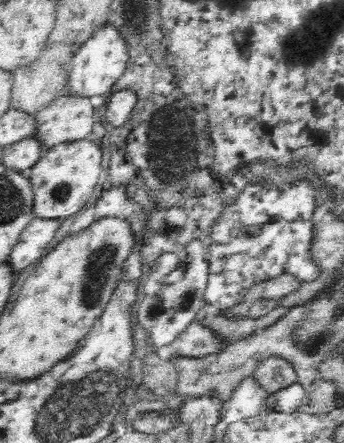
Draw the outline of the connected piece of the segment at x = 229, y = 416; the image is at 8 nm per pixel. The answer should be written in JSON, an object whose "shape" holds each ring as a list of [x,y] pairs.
{"shape":[[[251,376],[246,377],[235,388],[235,391],[232,391],[231,399],[228,400],[224,409],[224,416],[221,416],[221,424],[228,425],[260,415],[263,401],[268,394],[257,385]]]}

